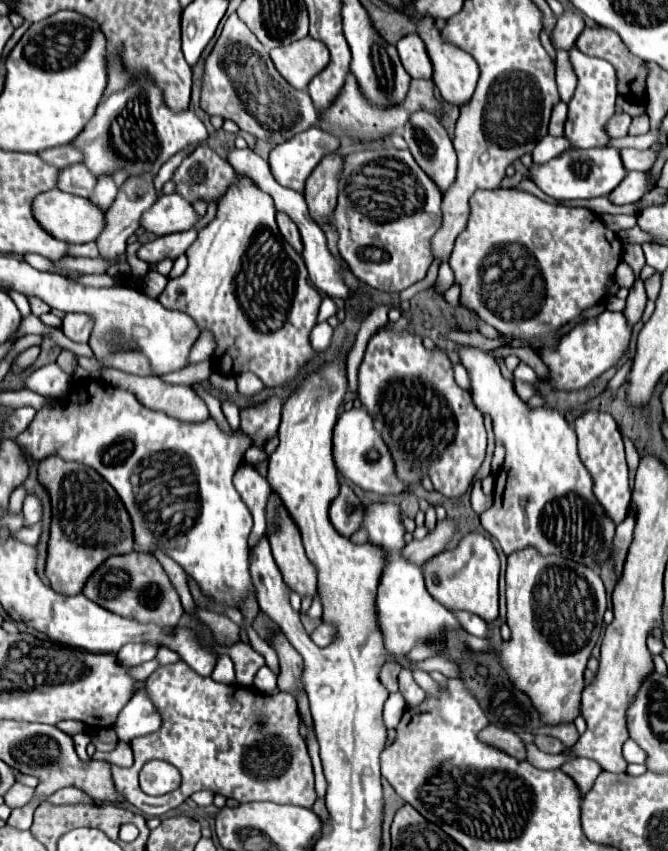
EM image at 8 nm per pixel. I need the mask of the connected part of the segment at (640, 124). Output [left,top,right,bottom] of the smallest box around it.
[629,112,649,136]

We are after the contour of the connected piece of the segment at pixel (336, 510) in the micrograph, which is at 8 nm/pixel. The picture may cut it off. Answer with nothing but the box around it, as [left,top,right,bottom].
[329,484,363,536]

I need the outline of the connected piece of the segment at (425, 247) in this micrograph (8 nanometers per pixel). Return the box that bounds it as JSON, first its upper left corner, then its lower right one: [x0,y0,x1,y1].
[333,142,441,292]

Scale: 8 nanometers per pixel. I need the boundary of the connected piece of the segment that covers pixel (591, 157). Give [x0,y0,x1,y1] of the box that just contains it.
[529,148,625,200]

